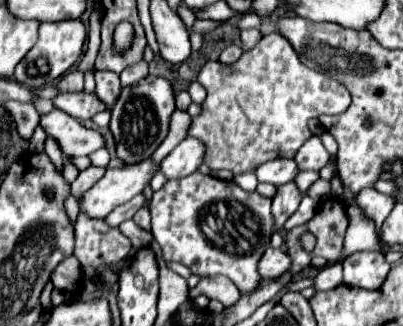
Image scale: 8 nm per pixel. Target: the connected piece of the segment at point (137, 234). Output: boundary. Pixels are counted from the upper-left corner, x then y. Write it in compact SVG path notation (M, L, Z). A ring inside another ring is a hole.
M126 220L120 224L120 230L132 240L134 250L142 250L142 248L150 248L154 242L154 236L148 230L142 230L134 220Z

